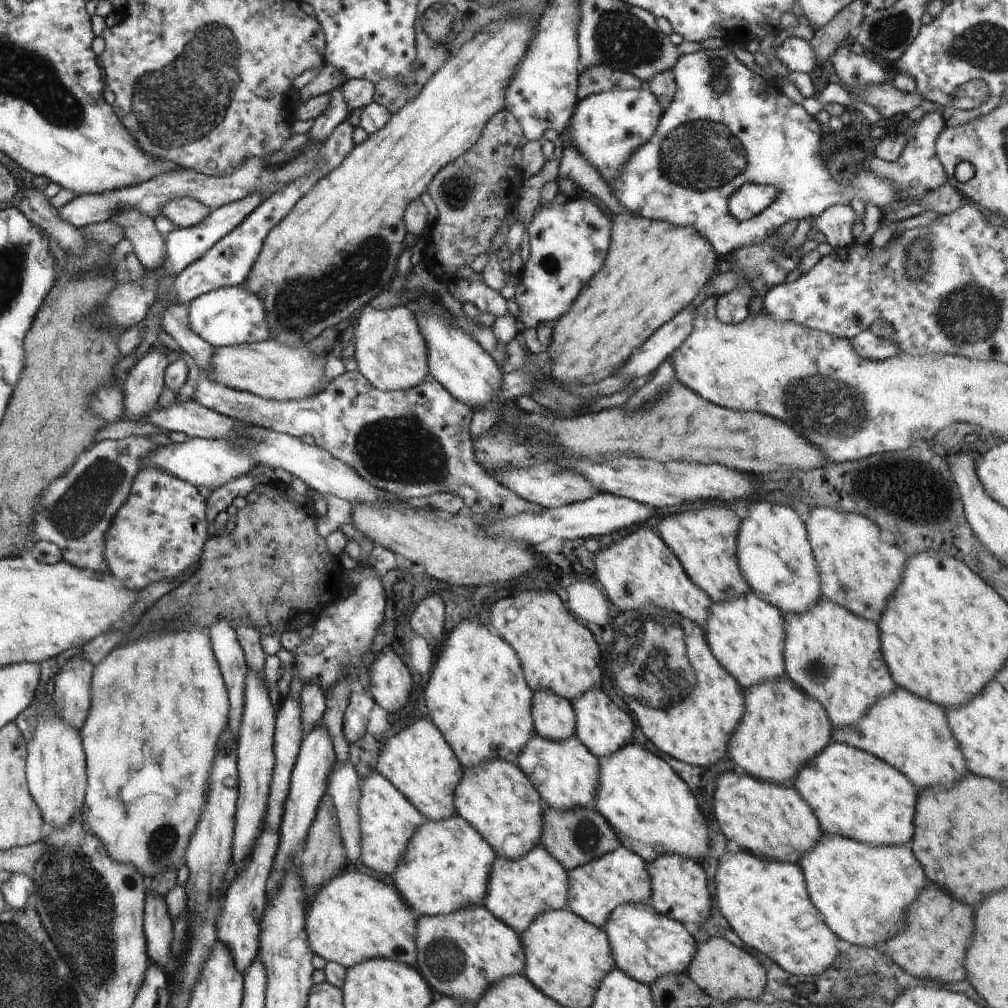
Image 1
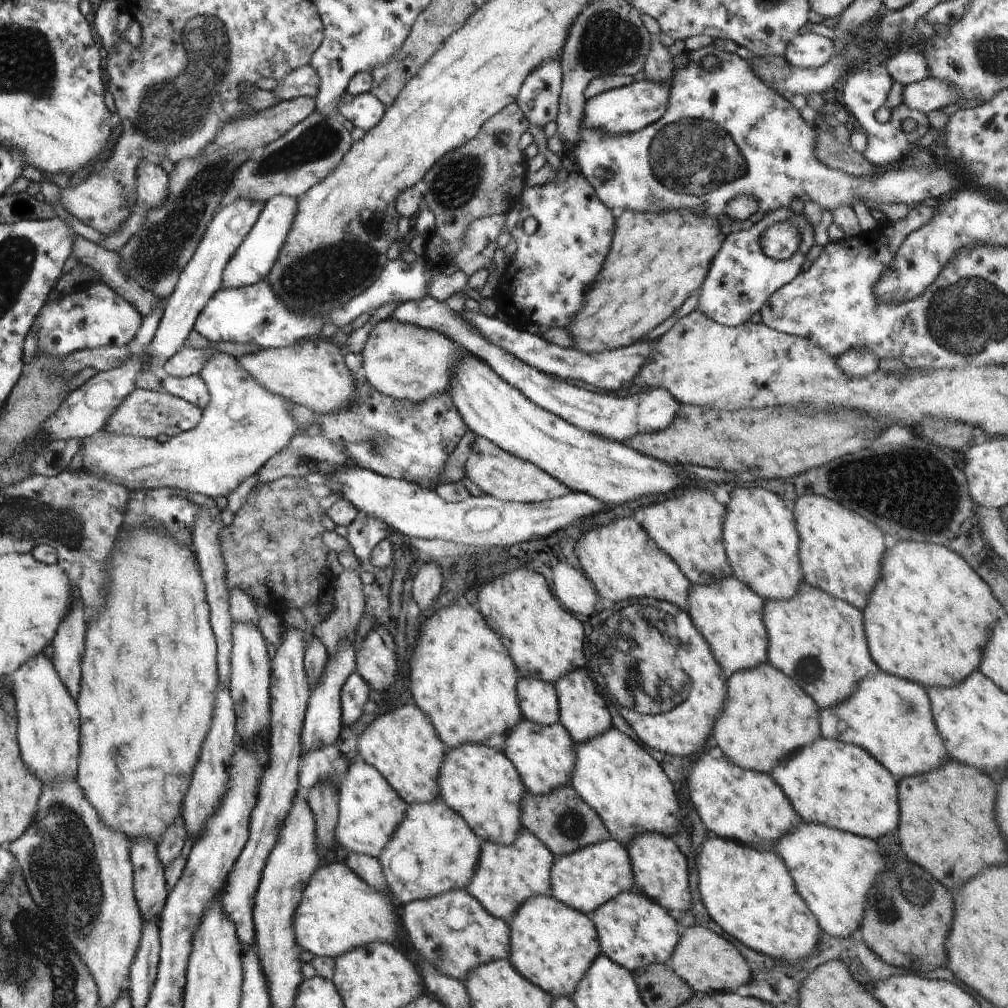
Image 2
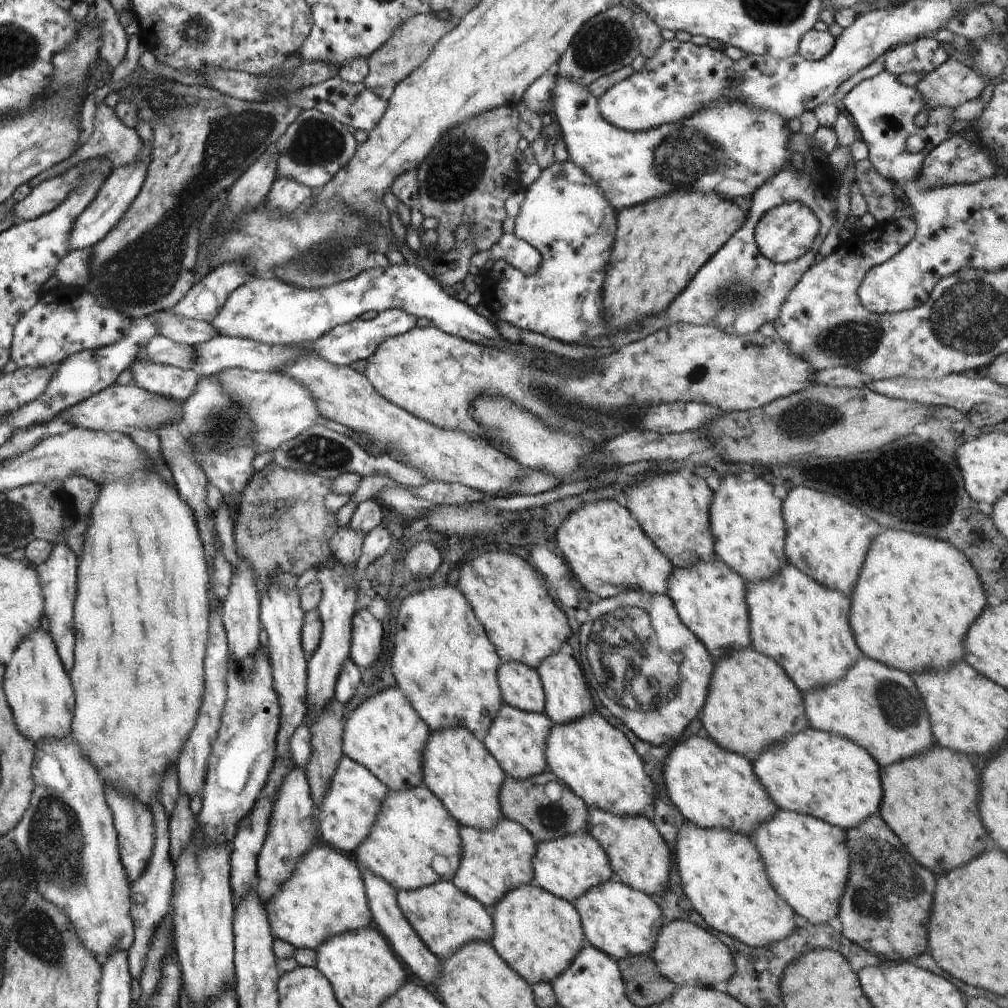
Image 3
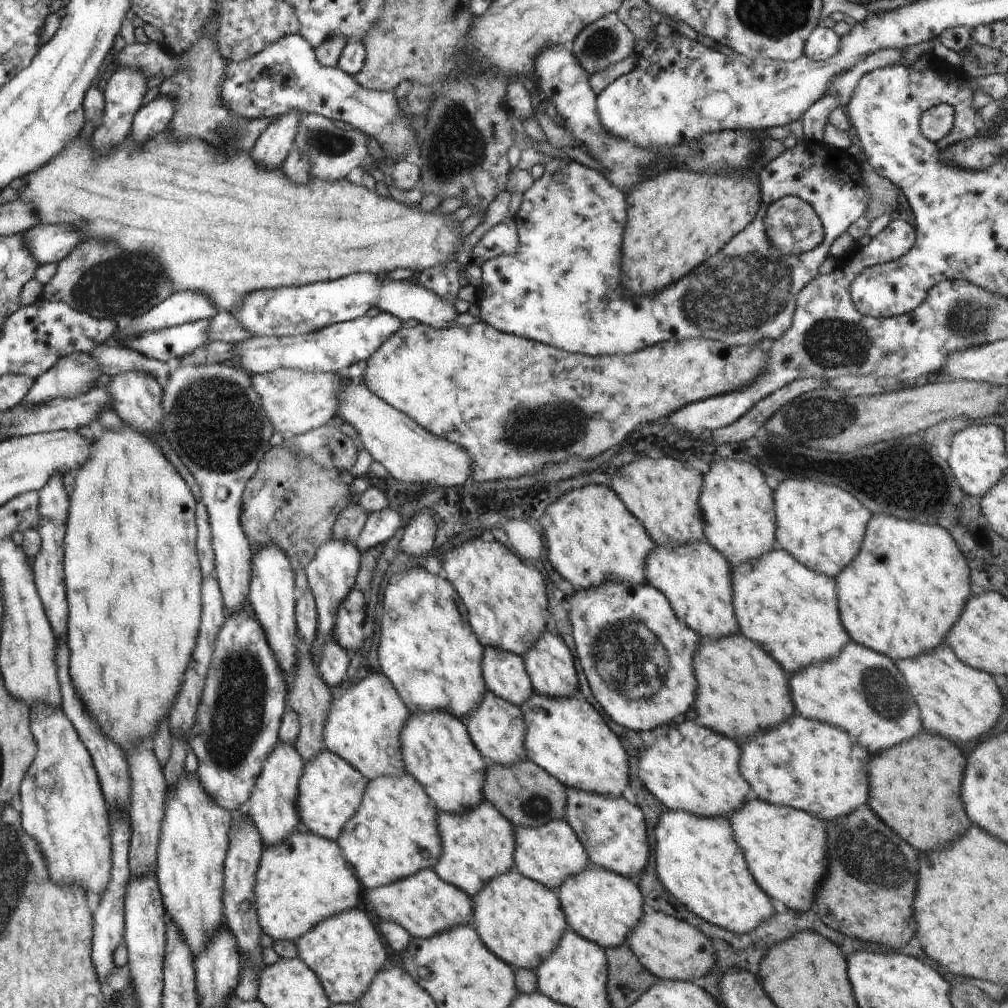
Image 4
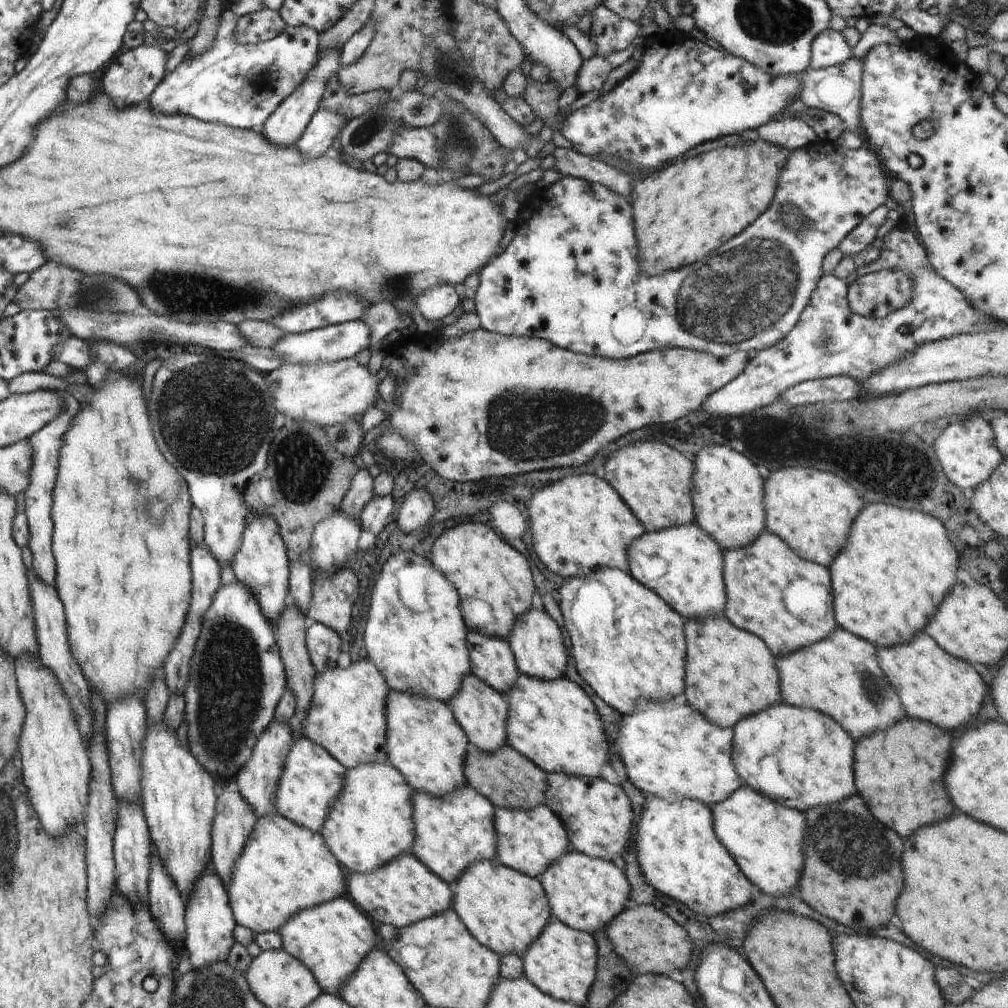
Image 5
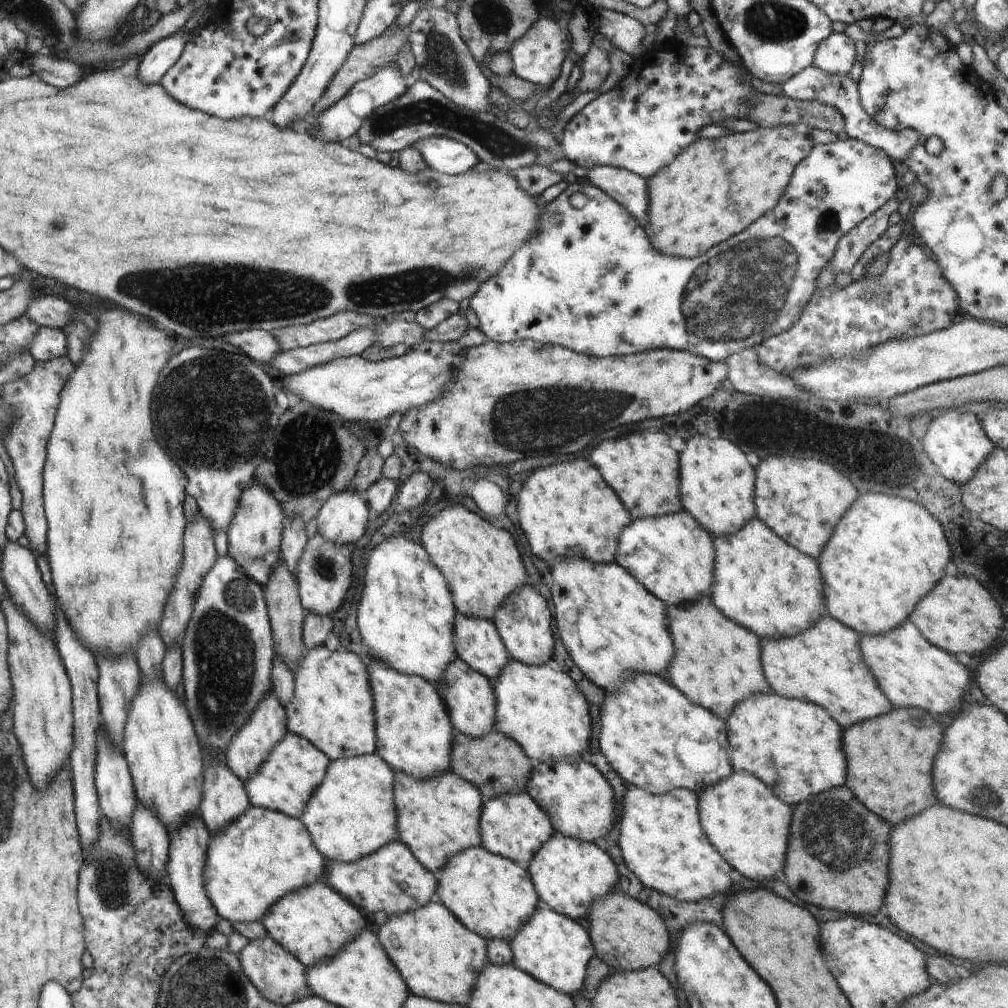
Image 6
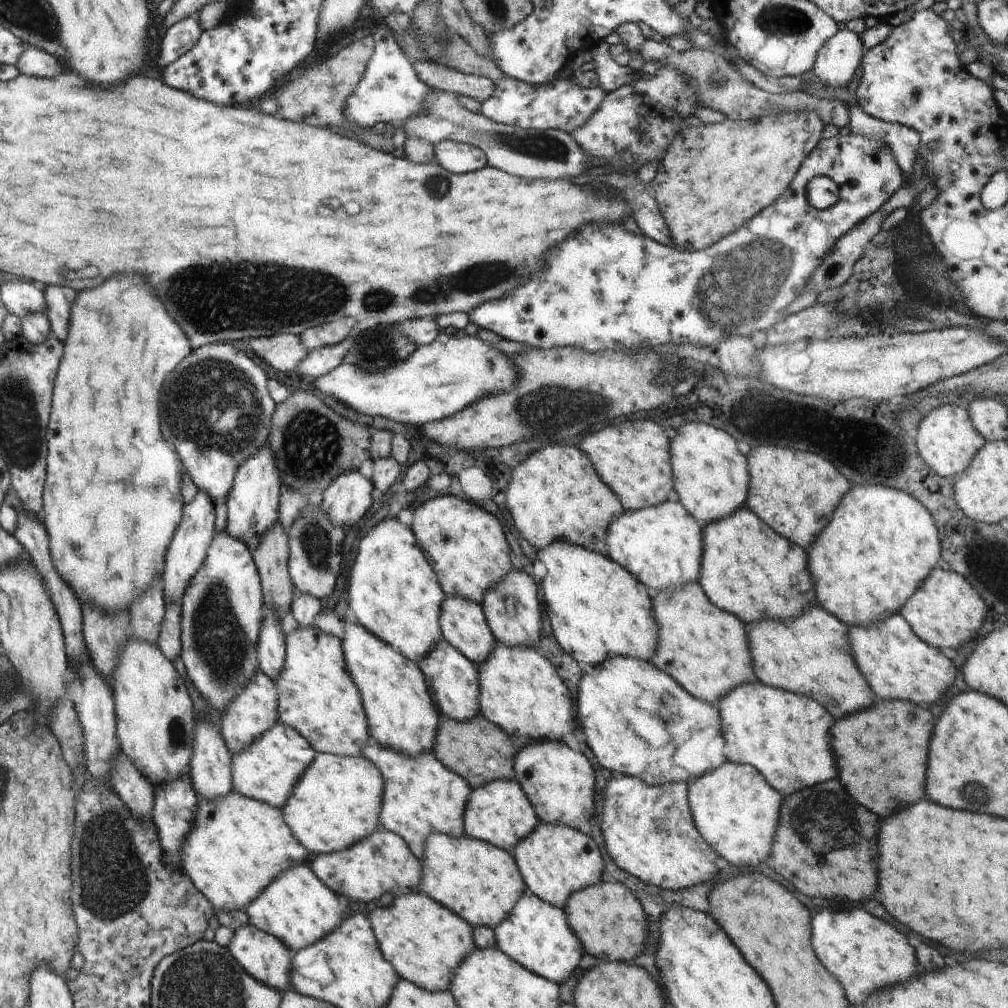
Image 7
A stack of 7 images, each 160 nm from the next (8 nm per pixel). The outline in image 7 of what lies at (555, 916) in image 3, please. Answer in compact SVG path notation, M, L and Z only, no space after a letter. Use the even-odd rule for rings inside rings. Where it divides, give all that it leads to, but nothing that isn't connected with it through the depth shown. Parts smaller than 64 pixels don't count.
M442 833L429 834L421 863L422 892L454 911L472 927L486 925L494 928L499 925L527 891L510 852L466 835L453 837Z

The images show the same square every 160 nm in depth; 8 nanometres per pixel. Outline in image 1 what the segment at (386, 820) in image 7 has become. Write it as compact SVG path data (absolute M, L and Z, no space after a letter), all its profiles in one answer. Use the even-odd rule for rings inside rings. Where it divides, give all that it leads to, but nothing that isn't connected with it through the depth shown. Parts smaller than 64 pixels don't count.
M538 844L517 861L496 857L483 905L521 935L544 911L568 909L568 891L569 876L566 869Z

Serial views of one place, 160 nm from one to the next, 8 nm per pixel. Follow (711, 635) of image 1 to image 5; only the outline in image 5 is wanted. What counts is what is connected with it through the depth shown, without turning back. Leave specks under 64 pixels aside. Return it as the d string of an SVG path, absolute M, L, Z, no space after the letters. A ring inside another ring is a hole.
M696 522L645 532L626 548L631 576L646 588L654 590L667 606L684 619L725 615L722 554L718 544Z

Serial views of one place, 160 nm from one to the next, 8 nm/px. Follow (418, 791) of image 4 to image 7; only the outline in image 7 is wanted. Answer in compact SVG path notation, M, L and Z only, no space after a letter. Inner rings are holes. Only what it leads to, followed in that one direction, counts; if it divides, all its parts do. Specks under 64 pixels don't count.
M316 753L294 787L288 802L280 809L288 827L301 845L313 855L345 851L382 828L379 814L384 790L382 773L364 755L347 757L332 753Z

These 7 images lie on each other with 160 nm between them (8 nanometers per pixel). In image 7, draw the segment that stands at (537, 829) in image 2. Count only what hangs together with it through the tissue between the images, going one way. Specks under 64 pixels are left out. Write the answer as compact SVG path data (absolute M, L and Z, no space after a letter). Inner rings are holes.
M480 712L472 720L466 722L456 722L450 717L440 715L439 729L432 752L439 761L459 774L472 789L475 789L496 779L514 779L514 758L518 749L505 730L490 722ZM490 757L496 760L496 770L494 771L484 765L484 762Z

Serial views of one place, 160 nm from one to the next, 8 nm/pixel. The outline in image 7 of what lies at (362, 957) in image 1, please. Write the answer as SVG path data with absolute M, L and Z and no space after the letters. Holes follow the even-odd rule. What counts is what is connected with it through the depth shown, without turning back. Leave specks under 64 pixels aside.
M231 791L217 800L200 799L193 829L188 833L183 846L181 868L192 879L194 886L209 899L215 912L244 911L276 876L298 863L308 863L312 856L313 854L297 841L279 808Z

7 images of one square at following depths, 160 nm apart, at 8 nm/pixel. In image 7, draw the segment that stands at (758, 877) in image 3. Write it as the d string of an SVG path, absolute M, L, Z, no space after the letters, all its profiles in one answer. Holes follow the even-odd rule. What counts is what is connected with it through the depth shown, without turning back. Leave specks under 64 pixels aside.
M628 775L612 776L606 786L606 799L601 815L601 831L605 845L618 865L628 874L642 882L669 891L679 891L712 880L718 873L714 860L719 854L708 846L702 835L696 830L689 807L688 784L673 782L648 786L641 778Z

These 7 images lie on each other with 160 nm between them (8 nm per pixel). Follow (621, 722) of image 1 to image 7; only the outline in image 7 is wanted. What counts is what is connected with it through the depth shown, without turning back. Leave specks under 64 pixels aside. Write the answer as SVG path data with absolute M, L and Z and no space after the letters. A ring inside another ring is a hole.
M524 570L510 571L496 586L486 591L480 605L496 642L507 647L524 646L536 648L535 644L543 631L542 614L540 613L541 604L540 600L538 600L538 588L534 579ZM510 596L514 598L514 614L512 614L512 618L506 613L506 604L510 602Z

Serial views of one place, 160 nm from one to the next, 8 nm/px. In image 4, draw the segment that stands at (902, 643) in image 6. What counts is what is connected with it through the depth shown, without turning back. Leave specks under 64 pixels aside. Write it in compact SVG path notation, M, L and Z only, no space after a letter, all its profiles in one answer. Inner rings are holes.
M945 642L931 653L918 655L913 659L894 660L894 662L899 672L903 674L910 694L920 709L921 721L926 732L940 735L955 744L956 742L968 744L982 738L985 732L988 734L998 722L1002 714L1003 699L993 676L963 663Z

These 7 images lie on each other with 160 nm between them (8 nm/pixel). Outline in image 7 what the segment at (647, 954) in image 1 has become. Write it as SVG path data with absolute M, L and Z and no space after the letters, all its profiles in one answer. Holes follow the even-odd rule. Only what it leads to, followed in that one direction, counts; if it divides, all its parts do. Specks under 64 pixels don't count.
M538 823L530 836L518 841L511 852L529 892L563 909L572 893L603 880L605 864L596 841L579 829L560 823Z

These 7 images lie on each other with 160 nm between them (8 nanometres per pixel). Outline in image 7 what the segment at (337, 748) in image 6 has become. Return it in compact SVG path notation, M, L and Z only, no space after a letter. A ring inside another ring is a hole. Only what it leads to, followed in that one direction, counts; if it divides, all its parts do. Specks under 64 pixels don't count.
M318 627L298 628L285 636L285 663L283 671L274 682L278 691L278 722L293 728L298 734L301 734L317 753L332 753L333 755L342 755L347 757L360 756L363 746L372 739L369 734L367 716L363 707L361 694L355 685L350 671L347 669L346 659L344 658L341 640L334 635L327 635Z

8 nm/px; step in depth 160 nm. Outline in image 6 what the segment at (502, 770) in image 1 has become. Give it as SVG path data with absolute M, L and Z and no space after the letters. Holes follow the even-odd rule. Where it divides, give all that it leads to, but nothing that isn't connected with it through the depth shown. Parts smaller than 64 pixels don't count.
M366 654L363 655L366 659L368 668L368 682L370 684L370 688L372 691L372 698L374 698L374 722L376 726L376 753L380 758L382 758L391 769L401 772L406 772L406 774L410 774L410 776L414 776L414 778L418 778L418 780L426 780L426 778L432 778L432 776L438 776L438 774L442 774L442 772L446 772L446 770L451 769L450 766L450 750L452 750L452 742L453 742L453 726L451 725L450 718L448 716L447 710L445 709L445 705L443 704L443 700L437 694L437 691L433 687L433 684L424 680L420 676L414 676L414 674L402 674L402 672L398 672L398 670L394 670L392 666L386 666L386 662L380 662L378 658L369 658Z

